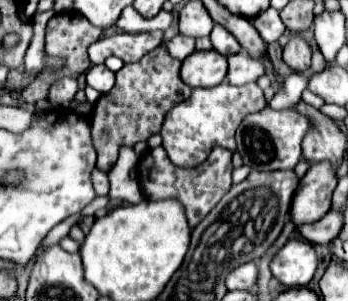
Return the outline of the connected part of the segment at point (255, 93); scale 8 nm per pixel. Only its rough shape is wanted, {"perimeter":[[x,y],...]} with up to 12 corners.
{"perimeter":[[251,82],[195,88],[161,126],[171,162],[235,150],[245,116],[267,106]]}

